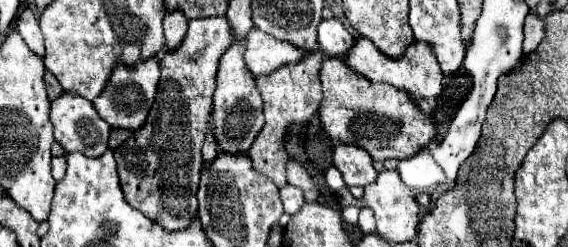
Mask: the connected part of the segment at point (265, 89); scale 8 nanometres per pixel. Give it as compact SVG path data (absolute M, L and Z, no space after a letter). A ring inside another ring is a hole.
M315 49L311 53L311 57L303 59L303 63L295 63L295 67L279 67L271 75L255 77L257 89L261 91L261 97L265 103L265 125L259 131L255 143L249 151L253 169L263 173L265 177L269 177L279 189L285 187L287 181L291 185L301 187L305 193L305 201L315 201L319 195L319 189L315 187L313 179L309 177L309 173L305 171L305 167L301 163L289 161L289 155L285 151L285 135L293 123L306 125L313 117L313 113L319 109L319 103L323 99L321 81L319 81L321 63L323 63L323 53L319 49ZM285 167L287 167L287 175L285 175Z

